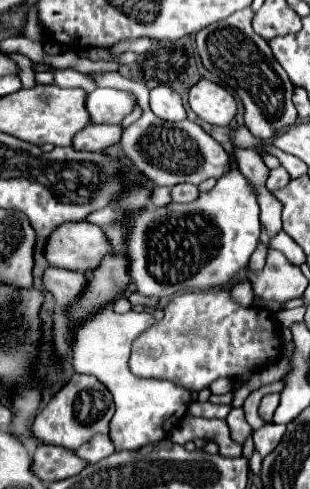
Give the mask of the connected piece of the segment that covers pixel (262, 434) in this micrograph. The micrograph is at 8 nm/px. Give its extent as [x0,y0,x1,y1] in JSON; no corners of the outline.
[253,424,285,456]

